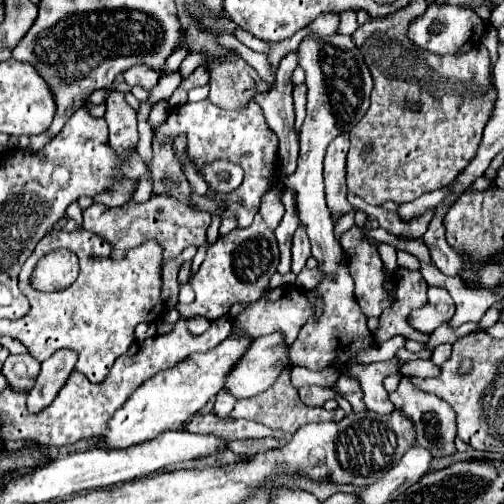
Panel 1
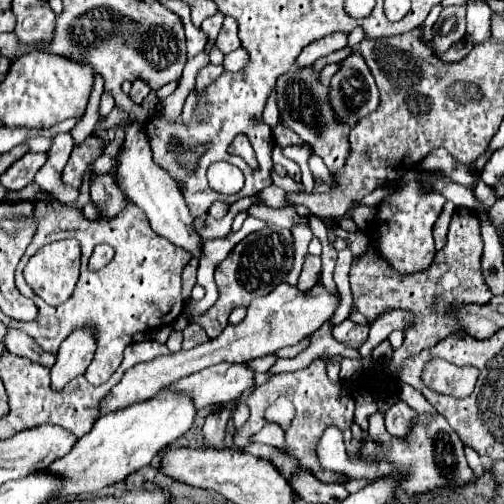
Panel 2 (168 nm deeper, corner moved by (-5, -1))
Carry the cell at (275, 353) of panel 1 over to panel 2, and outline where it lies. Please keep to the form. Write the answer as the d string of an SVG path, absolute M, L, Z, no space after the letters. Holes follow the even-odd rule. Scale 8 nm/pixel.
M248 361L234 365L218 363L210 369L192 373L190 377L184 377L170 387L188 393L194 399L196 409L202 409L206 405L228 403L242 397L246 389L254 387L254 373L256 371L248 365Z

